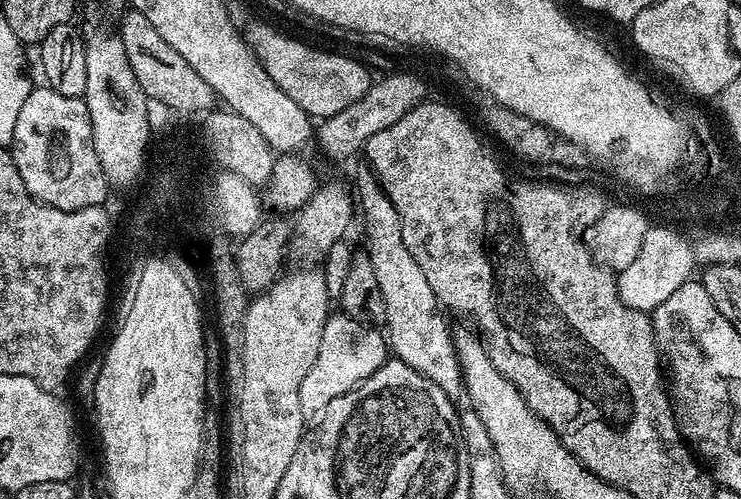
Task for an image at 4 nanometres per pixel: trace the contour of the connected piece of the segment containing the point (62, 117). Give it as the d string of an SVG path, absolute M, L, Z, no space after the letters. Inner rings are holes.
M47 86L33 87L22 103L10 143L12 161L18 166L18 174L22 174L29 194L63 212L97 207L92 203L92 196L88 196L88 184L92 184L92 180L80 180L84 188L76 192L76 180L56 176L56 156L52 156L52 148L56 148L60 140L89 140L91 137L90 114L81 97L58 94ZM44 144L48 144L48 156L44 156Z

